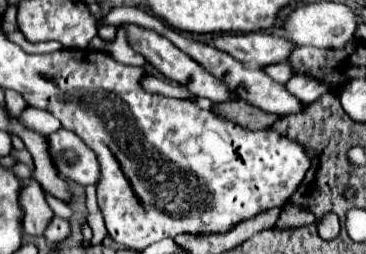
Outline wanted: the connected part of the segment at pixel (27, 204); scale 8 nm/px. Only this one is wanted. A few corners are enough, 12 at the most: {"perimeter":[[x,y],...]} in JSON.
{"perimeter":[[36,178],[24,182],[18,200],[26,234],[42,236],[54,212]]}

